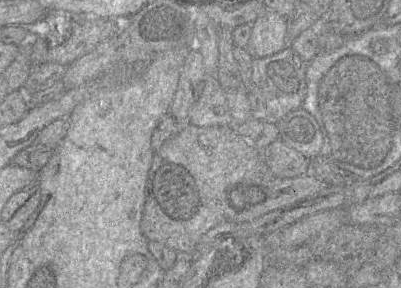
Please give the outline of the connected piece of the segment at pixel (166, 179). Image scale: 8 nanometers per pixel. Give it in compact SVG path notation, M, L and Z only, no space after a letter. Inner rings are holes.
M179 125L178 132L154 152L146 184L141 232L149 241L160 242L178 254L192 254L202 236L224 221L224 194L228 185L242 183L262 186L269 184L274 177L263 158L262 150L239 135L231 125Z

